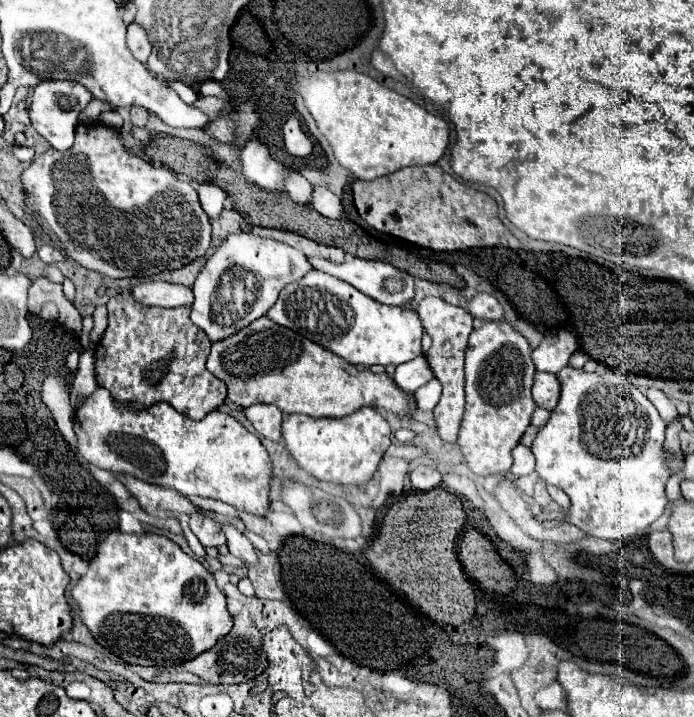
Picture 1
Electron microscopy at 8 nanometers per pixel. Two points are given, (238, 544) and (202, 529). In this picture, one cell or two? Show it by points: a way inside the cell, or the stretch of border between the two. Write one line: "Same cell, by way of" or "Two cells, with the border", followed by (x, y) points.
Two cells, with the border (213, 519), (221, 527), (221, 530), (223, 531), (223, 534), (226, 538), (226, 544)

